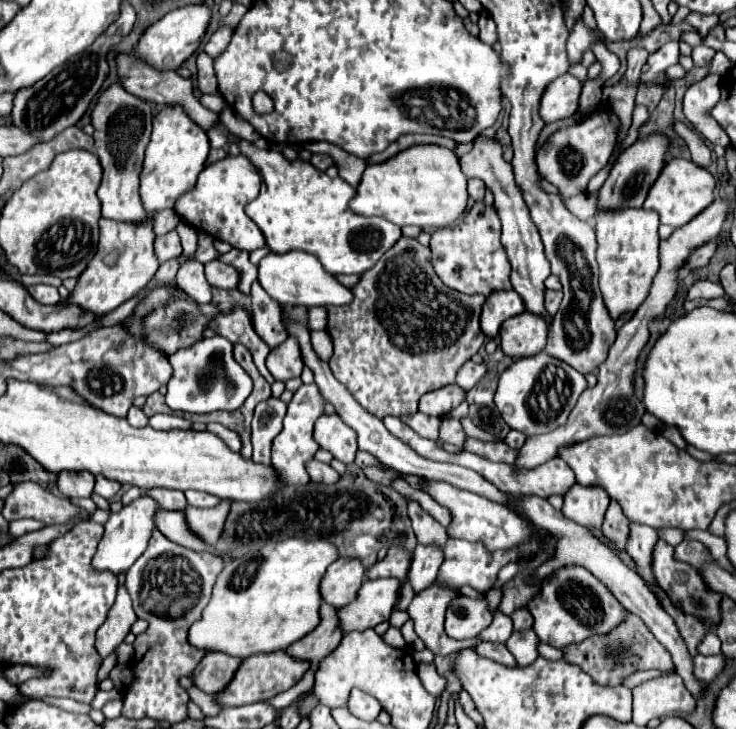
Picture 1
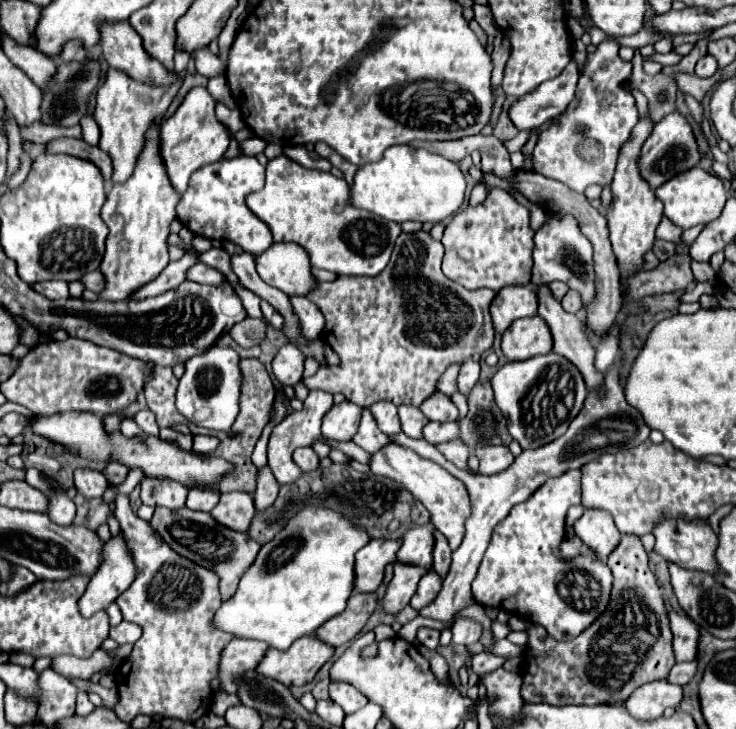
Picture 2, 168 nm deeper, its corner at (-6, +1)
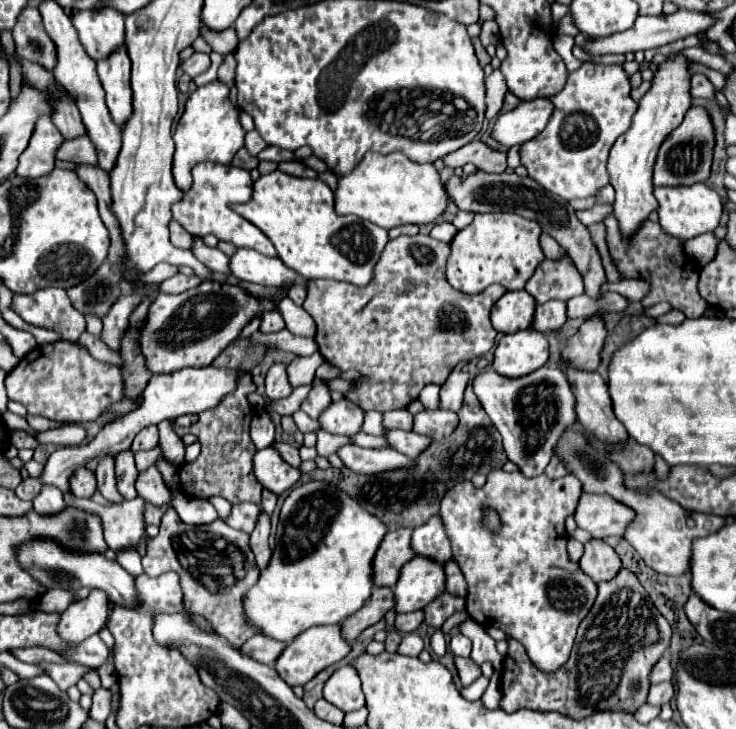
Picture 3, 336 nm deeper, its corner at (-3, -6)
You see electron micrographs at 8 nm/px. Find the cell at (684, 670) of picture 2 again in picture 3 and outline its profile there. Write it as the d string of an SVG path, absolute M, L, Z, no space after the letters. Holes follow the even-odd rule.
M663 681L663 683L657 683L657 685L651 685L649 689L649 703L651 705L665 705L669 703L669 699L675 695L675 687L671 681Z

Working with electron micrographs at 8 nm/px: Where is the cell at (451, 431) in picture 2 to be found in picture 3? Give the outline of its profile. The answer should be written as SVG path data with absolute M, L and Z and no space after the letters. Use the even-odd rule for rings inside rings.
M391 429L385 435L389 439L389 445L405 455L409 455L411 459L417 459L433 441L431 437L419 435L415 431L401 431L401 429Z

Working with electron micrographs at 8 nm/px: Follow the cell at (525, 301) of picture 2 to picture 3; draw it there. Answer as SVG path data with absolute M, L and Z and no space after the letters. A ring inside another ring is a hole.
M507 291L491 309L491 323L499 333L529 329L535 317L535 299L527 291Z

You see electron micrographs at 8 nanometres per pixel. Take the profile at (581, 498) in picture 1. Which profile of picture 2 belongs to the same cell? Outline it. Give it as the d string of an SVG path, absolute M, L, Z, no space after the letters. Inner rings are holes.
M586 510L584 516L576 520L574 532L580 536L584 546L588 546L602 560L606 560L606 556L616 548L616 544L620 544L622 538L612 516L608 516L604 510Z

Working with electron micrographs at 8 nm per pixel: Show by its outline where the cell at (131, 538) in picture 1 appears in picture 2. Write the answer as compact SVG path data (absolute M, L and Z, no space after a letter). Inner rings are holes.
M122 534L104 544L104 562L88 582L86 592L80 596L80 614L84 618L106 610L134 580L136 568L126 548Z

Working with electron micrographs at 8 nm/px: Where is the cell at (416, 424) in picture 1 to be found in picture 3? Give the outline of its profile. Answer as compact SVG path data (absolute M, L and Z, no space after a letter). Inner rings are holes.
M387 411L383 421L387 429L403 429L403 431L413 429L413 415L409 411Z

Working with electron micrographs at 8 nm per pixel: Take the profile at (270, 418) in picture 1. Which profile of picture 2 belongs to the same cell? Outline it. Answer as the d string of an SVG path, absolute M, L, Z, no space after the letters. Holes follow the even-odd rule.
M262 468L258 472L258 488L254 492L256 512L264 512L264 510L268 510L274 504L274 500L278 496L278 488L280 488L280 484L272 476L270 468Z

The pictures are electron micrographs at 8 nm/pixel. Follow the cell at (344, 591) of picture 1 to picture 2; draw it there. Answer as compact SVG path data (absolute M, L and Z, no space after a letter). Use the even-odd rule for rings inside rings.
M376 538L356 554L356 590L376 592L384 578L384 568L396 562L402 540Z

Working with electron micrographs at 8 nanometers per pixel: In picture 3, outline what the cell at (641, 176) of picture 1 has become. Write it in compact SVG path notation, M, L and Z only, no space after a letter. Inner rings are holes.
M691 107L681 125L673 129L673 133L661 143L657 159L655 159L655 169L653 169L653 185L693 185L699 181L705 181L709 177L711 169L711 157L713 157L713 125L703 107Z

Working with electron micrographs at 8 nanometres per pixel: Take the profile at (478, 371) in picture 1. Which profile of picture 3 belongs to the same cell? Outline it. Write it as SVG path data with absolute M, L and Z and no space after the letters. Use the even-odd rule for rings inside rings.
M453 369L447 381L441 385L441 409L459 411L463 405L463 391L469 383L469 373L461 369Z

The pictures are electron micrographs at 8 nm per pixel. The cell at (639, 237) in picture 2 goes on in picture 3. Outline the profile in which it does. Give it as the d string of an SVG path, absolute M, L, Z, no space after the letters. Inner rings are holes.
M675 53L671 55L655 73L651 89L641 97L639 109L633 115L633 125L627 133L623 133L615 145L611 147L607 171L611 177L611 185L615 189L615 203L613 203L613 217L619 221L619 231L623 239L631 239L641 225L647 221L649 213L657 211L659 203L653 197L653 163L657 155L657 147L661 141L681 123L681 117L691 107L689 95L689 71L687 59Z

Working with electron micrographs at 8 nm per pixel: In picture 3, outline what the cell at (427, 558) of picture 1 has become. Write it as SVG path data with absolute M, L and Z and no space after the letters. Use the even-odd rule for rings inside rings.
M423 609L421 611L413 611L413 613L405 613L405 615L397 615L395 619L395 627L401 631L415 631L425 619Z

